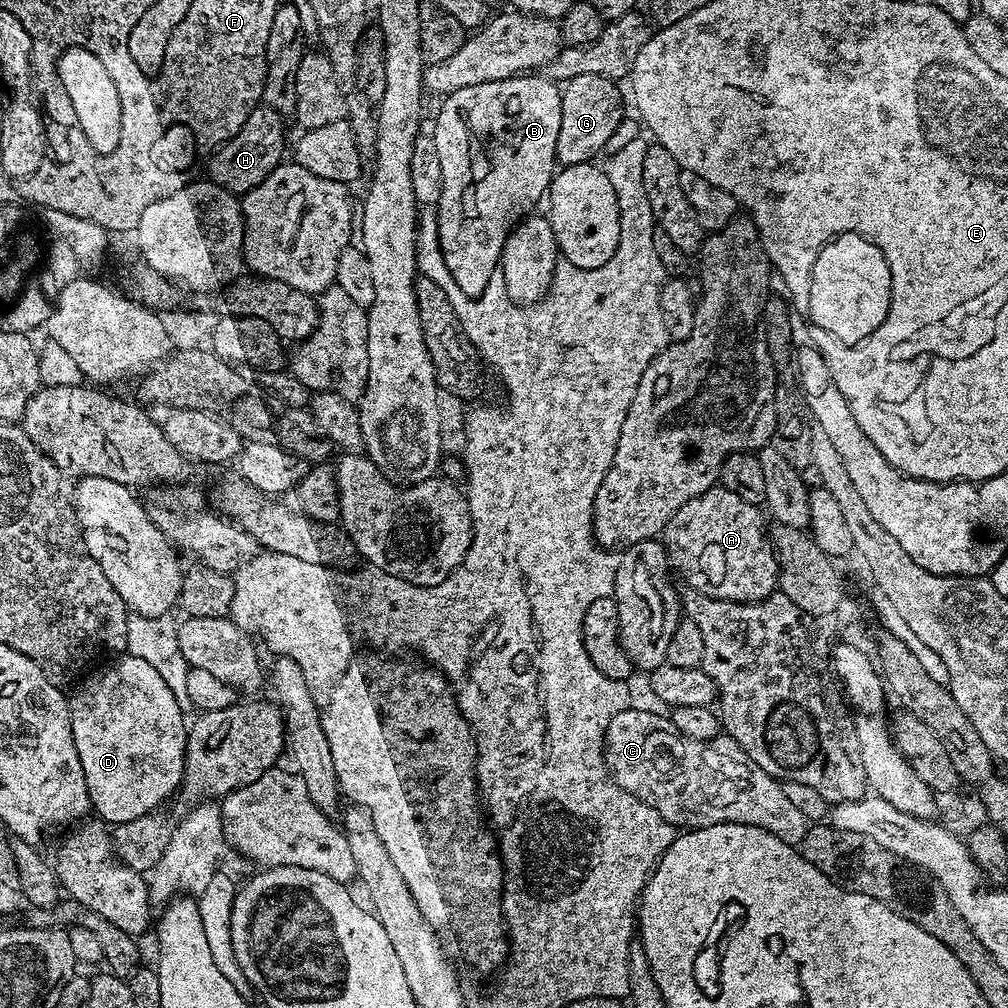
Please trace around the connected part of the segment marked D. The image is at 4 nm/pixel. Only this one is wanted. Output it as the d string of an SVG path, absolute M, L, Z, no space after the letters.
M120 654L104 667L96 670L101 672L93 671L75 689L77 692L71 693L70 707L74 746L78 746L78 758L86 774L92 808L101 816L97 816L101 821L115 826L134 818L142 818L142 814L147 812L157 811L163 805L160 804L163 800L170 799L175 792L177 795L184 779L184 748L188 744L188 738L186 720L184 724L184 716L180 713L183 712L182 706L174 702L170 686L162 682L158 670L154 670L150 662Z

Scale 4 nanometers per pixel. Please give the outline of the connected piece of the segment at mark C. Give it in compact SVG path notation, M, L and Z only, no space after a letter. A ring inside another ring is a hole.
M635 706L623 708L614 714L614 718L610 718L610 726L604 732L602 751L613 782L637 796L643 804L654 806L654 810L658 810L658 814L662 814L666 822L676 825L677 829L705 828L711 824L749 824L793 846L799 845L809 830L810 822L794 807L794 802L786 798L783 785L766 774L766 770L743 754L724 752L720 742L686 738L673 729L667 715L659 716L656 712L647 712Z

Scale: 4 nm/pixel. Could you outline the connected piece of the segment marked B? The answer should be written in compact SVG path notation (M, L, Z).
M525 74L511 76L505 80L494 82L478 82L476 86L462 86L462 90L454 90L449 96L443 97L440 113L436 116L436 132L434 139L438 150L438 162L442 162L442 194L440 203L435 205L438 218L438 238L442 246L442 254L458 290L467 296L481 296L490 282L490 278L497 275L500 266L500 255L504 249L506 238L512 229L533 211L532 208L539 200L545 199L551 189L552 177L558 171L555 146L558 143L559 127L562 126L562 106L560 105L561 85L557 81L549 80L544 74Z

